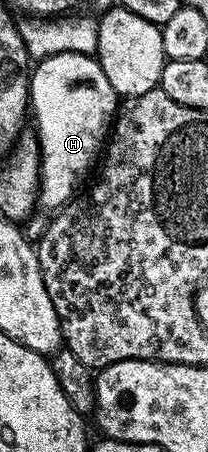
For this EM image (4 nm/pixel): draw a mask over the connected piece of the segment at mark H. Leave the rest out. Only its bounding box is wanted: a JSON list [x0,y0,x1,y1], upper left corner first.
[29,54,120,212]

